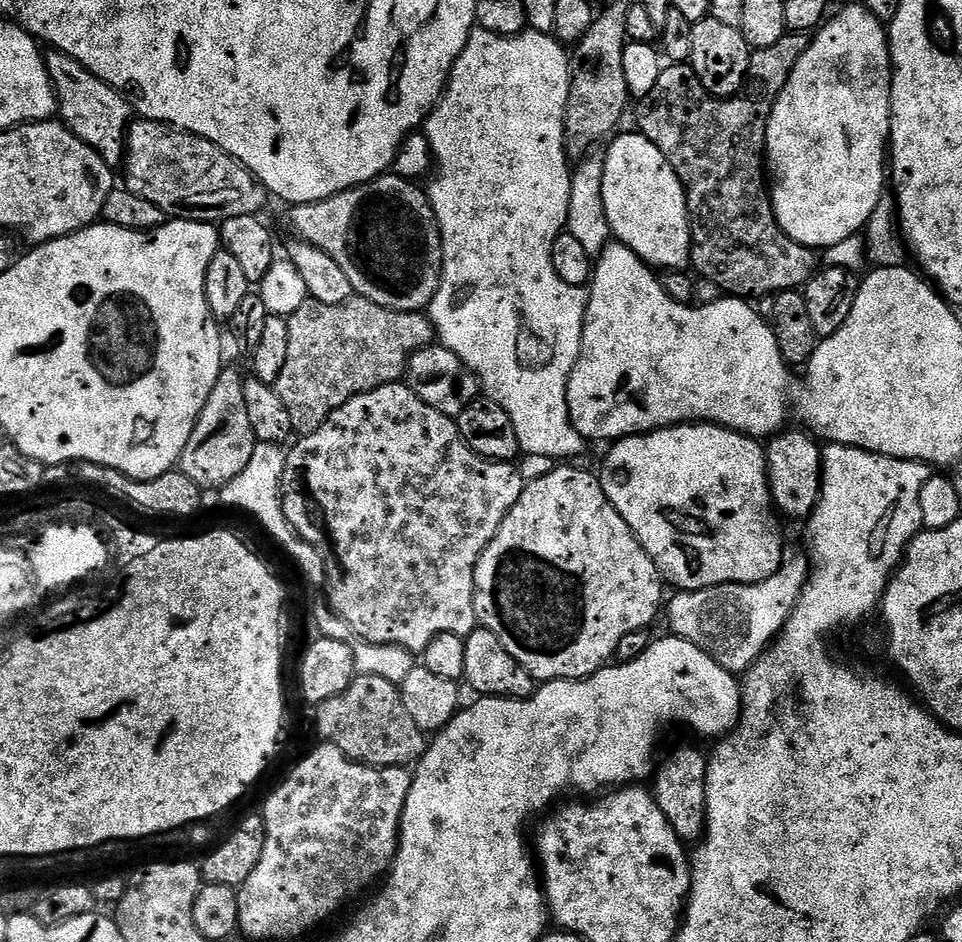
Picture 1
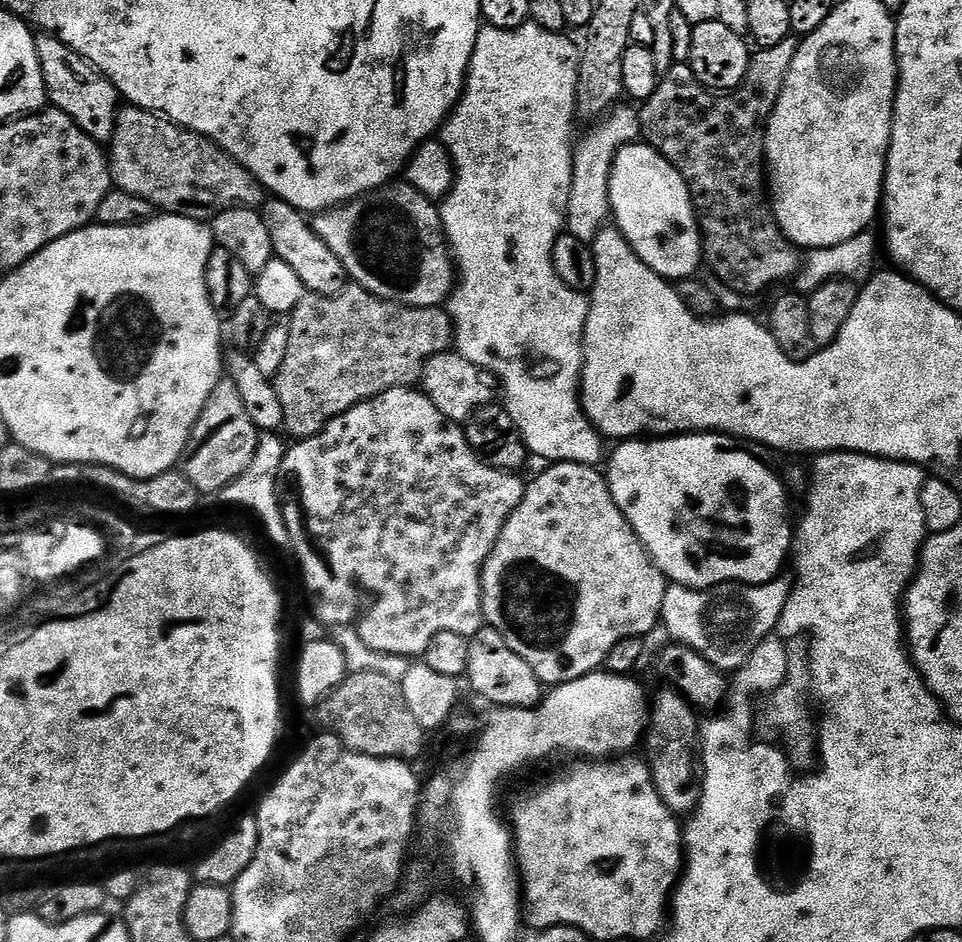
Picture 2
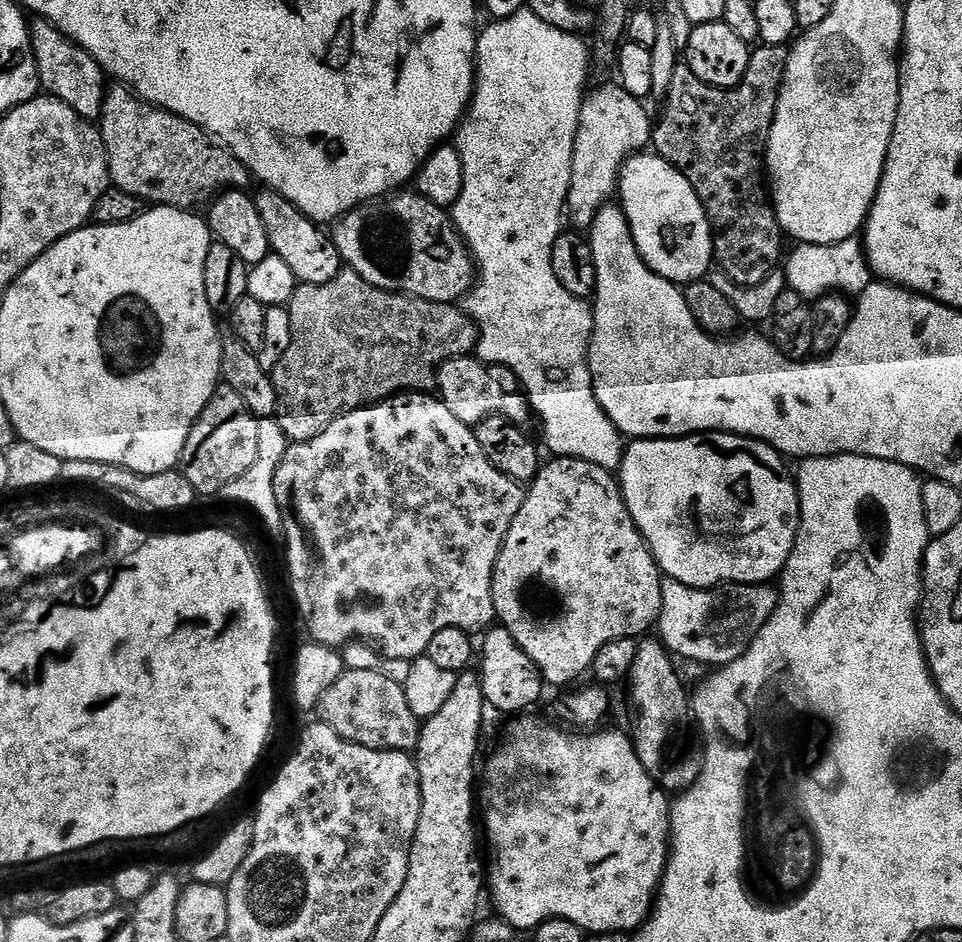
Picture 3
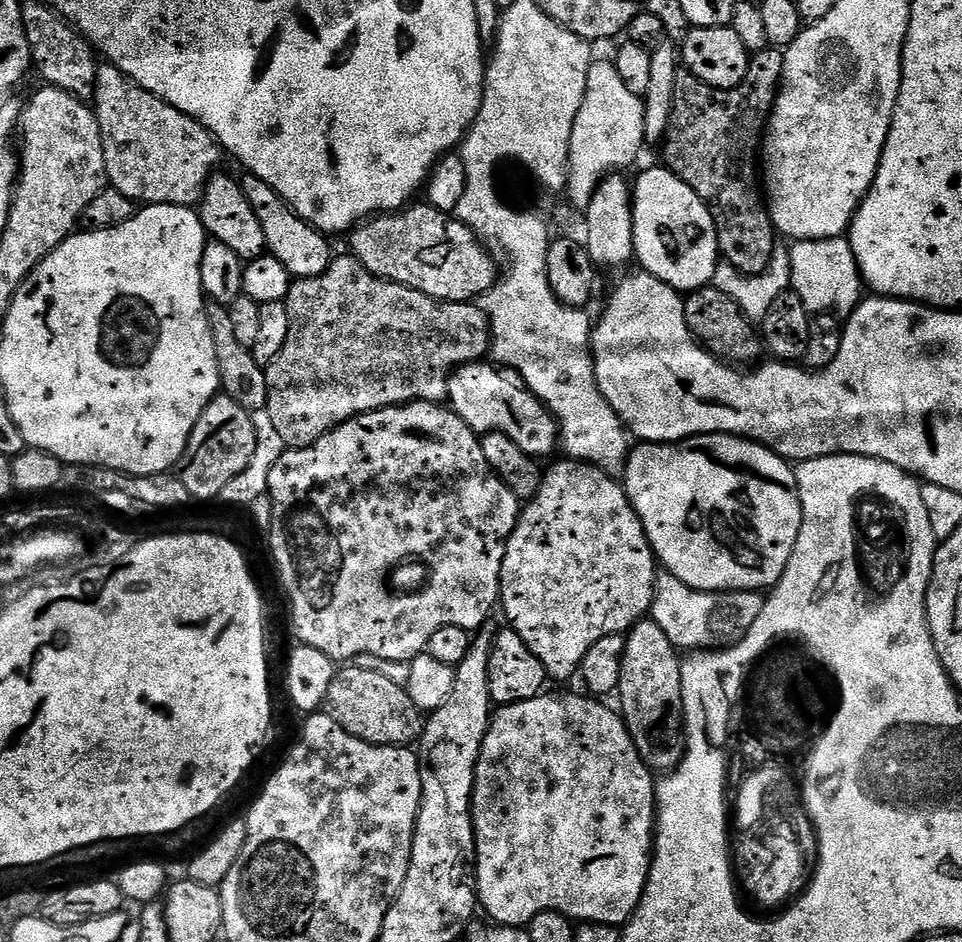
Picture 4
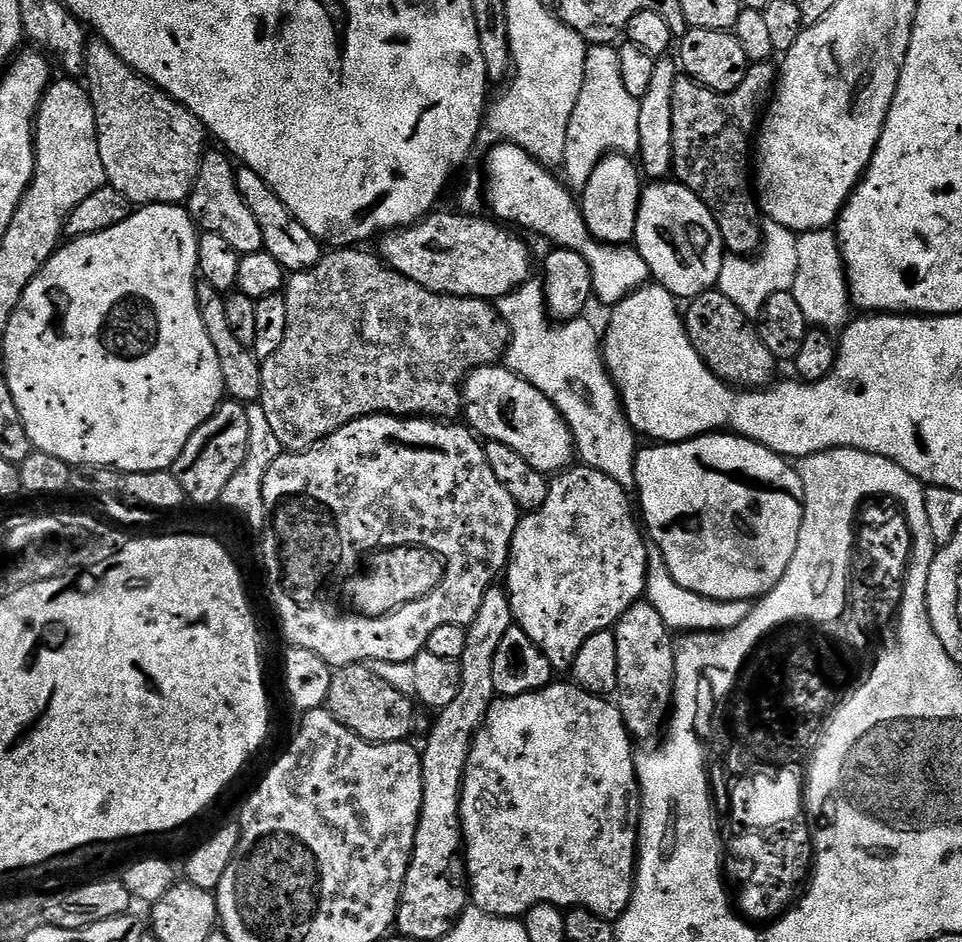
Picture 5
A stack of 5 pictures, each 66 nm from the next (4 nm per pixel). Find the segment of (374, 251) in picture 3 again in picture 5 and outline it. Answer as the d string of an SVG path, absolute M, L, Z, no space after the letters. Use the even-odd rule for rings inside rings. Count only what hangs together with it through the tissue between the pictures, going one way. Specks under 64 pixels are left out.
M433 211L423 220L411 224L409 228L397 228L383 233L378 240L380 259L398 274L418 282L418 286L426 286L426 290L431 292L441 292L447 296L469 296L489 302L499 302L504 296L509 296L533 275L528 244L522 237L515 236L511 227L501 226L492 218L483 220L480 216L463 216L460 212L440 211Z

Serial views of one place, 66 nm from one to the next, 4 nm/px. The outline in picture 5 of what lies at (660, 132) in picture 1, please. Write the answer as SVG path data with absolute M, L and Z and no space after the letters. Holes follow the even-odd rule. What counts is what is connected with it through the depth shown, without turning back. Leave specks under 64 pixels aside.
M772 60L752 64L742 86L733 92L715 92L691 78L677 79L674 86L674 168L679 183L685 184L711 210L725 249L733 256L751 257L760 251L764 241L765 221L754 187L754 137L758 132L758 121L774 96L774 85L778 80L778 68L774 65Z

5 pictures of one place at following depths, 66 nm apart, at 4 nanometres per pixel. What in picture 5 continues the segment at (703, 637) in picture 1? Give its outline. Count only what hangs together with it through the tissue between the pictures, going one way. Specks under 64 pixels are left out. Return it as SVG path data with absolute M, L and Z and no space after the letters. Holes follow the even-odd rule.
M656 544L648 545L647 590L645 592L647 603L654 606L662 620L666 622L673 632L729 632L734 626L742 626L746 622L750 611L747 600L711 600L702 594L694 594L685 587L678 586L662 558L661 551Z

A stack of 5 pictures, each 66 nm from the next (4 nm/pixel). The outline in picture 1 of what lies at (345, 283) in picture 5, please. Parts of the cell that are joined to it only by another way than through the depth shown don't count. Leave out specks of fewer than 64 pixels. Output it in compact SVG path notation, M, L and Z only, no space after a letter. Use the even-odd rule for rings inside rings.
M309 298L305 304L298 306L298 310L294 310L292 316L287 317L287 321L290 326L290 343L287 345L286 362L282 366L282 374L278 374L278 382L274 387L278 398L282 398L282 406L286 406L286 410L290 414L293 433L300 436L308 436L314 430L321 428L326 422L326 418L330 418L330 414L334 414L334 410L338 410L338 406L346 406L346 402L350 402L350 398L354 398L358 394L366 394L367 392L378 390L378 386L386 386L387 384L403 381L412 355L418 350L429 347L434 340L432 321L428 319L424 312L399 312L359 298L347 300L338 306L326 306L326 302L318 302Z

